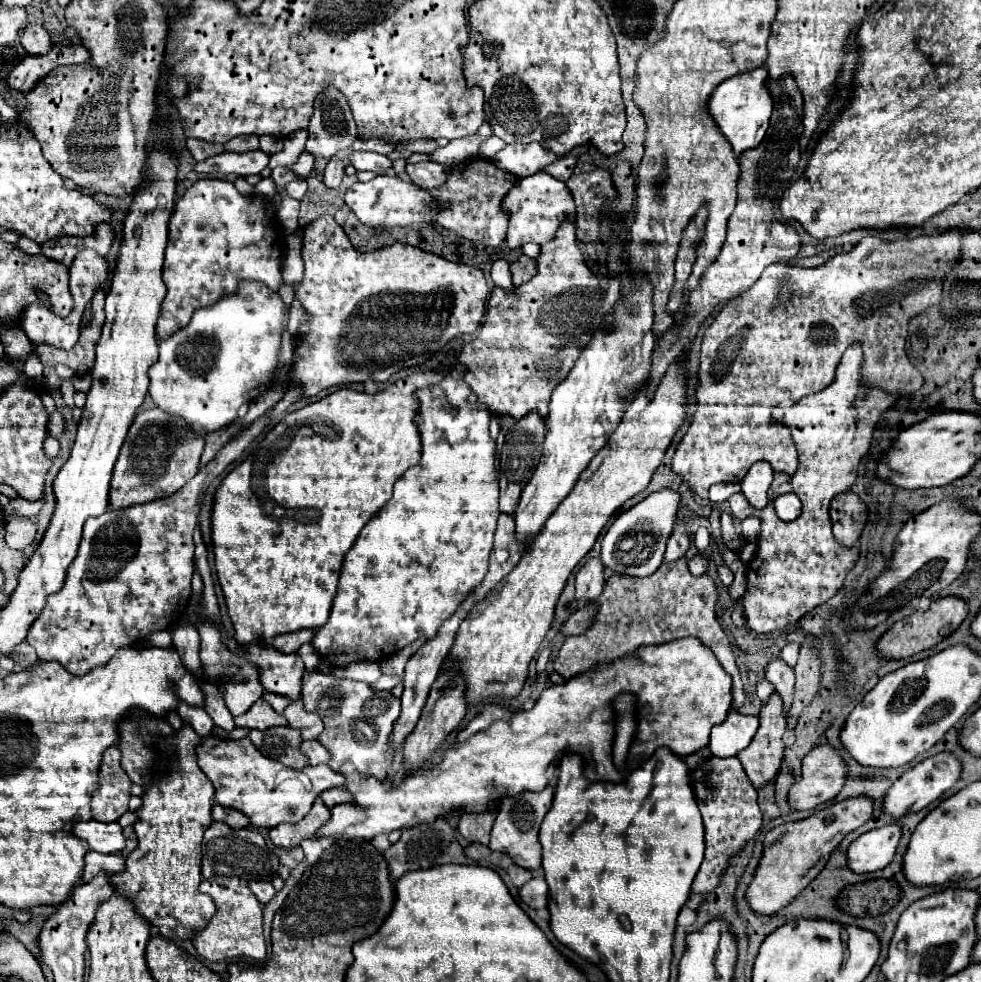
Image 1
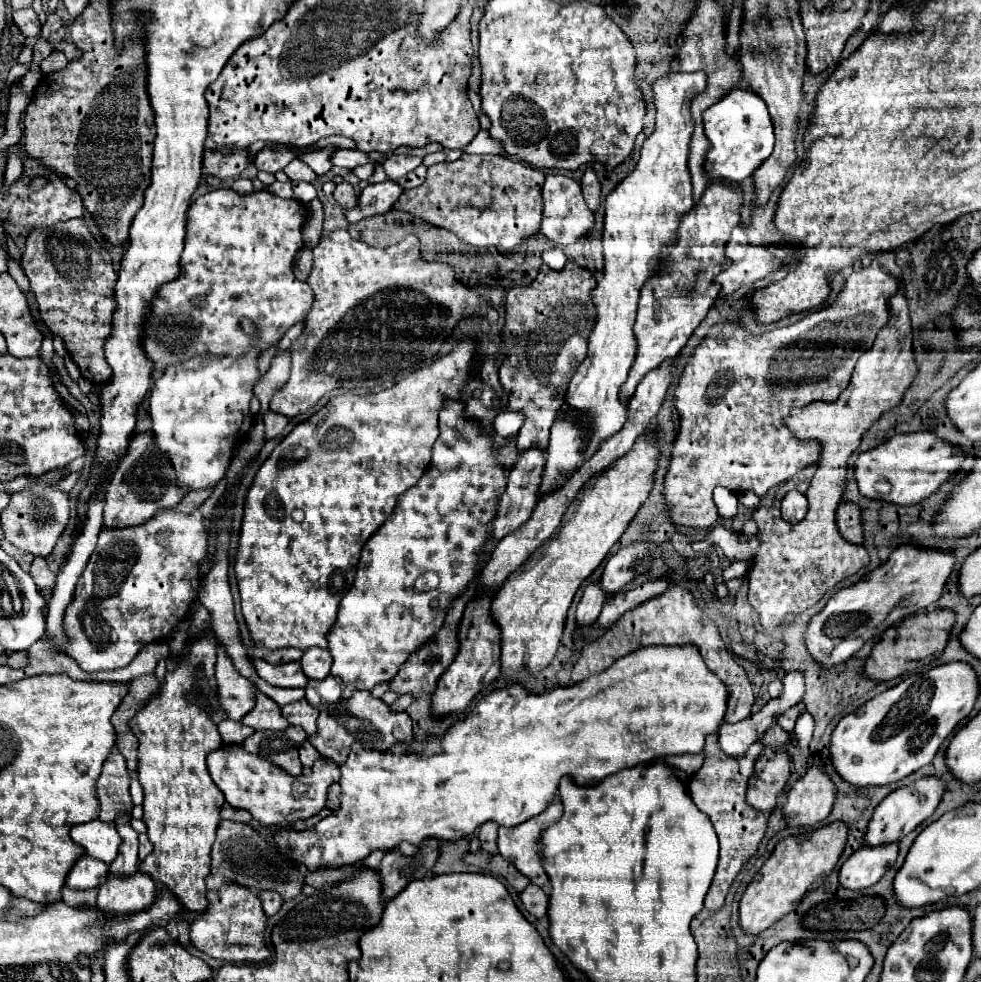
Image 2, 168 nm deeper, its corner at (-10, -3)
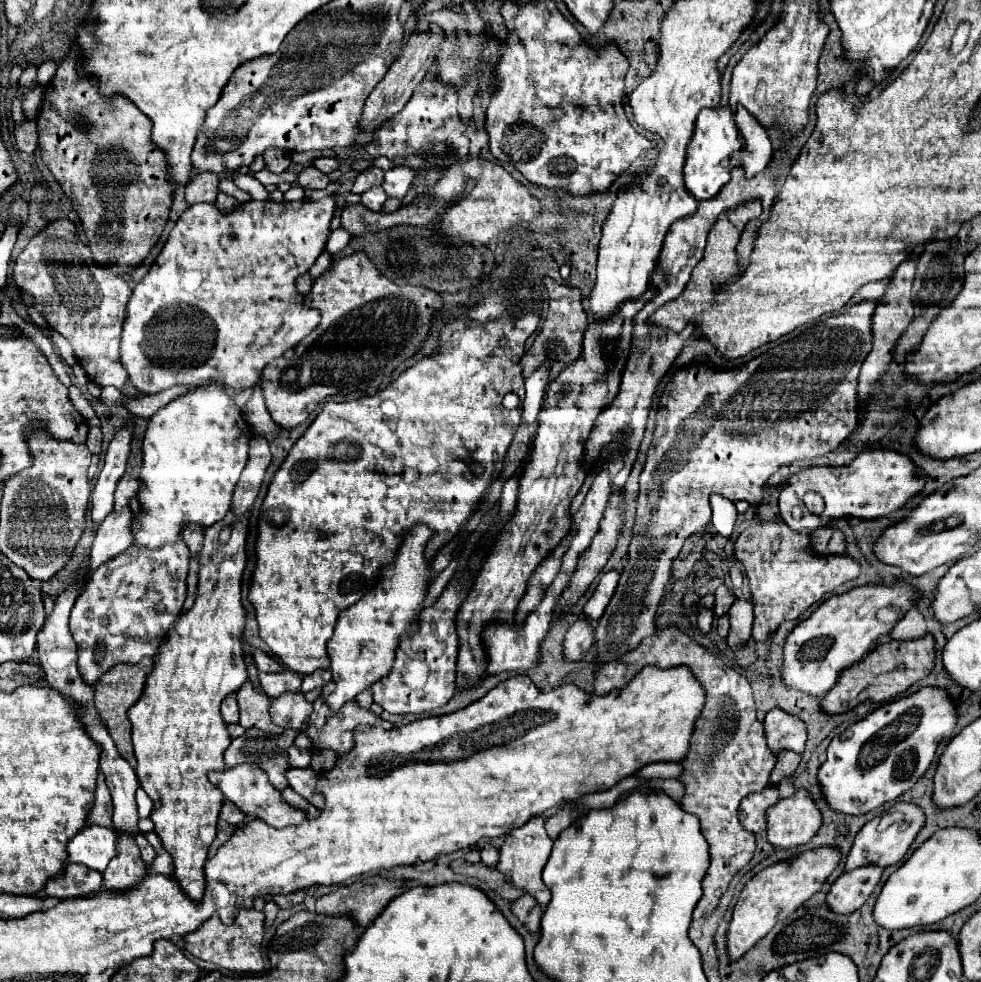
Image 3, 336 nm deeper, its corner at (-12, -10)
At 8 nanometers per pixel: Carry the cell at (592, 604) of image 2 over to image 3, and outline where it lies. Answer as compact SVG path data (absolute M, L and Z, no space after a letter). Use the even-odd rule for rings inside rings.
M578 618L564 636L564 658L568 662L582 660L584 654L590 650L592 642L594 642L592 624L586 622L586 618Z

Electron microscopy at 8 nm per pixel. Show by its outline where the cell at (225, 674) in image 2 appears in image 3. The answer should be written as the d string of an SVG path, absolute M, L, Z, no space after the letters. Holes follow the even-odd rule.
M230 694L224 702L222 702L222 718L226 724L236 724L238 722L238 704L236 704L236 696Z

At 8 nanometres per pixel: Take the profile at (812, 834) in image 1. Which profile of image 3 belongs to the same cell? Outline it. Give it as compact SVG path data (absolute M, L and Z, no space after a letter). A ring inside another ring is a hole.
M830 846L816 848L816 850L802 852L800 856L792 858L792 860L768 866L762 872L758 872L752 880L748 880L738 896L738 902L734 906L732 920L730 920L730 926L726 932L728 958L738 960L758 940L762 940L778 920L788 918L798 906L802 906L802 902L806 902L812 894L816 894L822 888L822 884L826 882L826 878L832 874L832 870L836 868L838 862L840 862L838 850L834 850Z

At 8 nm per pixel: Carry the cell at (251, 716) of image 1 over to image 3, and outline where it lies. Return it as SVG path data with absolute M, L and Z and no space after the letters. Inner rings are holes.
M244 682L240 690L236 692L236 700L240 706L240 726L248 728L260 728L260 730L270 730L270 698L262 694L252 682Z

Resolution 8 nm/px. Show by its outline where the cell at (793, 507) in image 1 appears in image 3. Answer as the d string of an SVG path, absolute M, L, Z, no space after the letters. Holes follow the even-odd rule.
M864 450L850 462L848 466L814 466L808 470L796 472L782 486L778 508L780 518L796 532L812 532L834 519L858 518L858 520L874 520L878 516L890 514L902 508L912 496L920 494L924 488L924 476L916 474L912 460L906 454L894 450ZM864 466L864 470L862 470ZM808 490L820 492L825 502L824 511L820 515L810 514L802 502L802 496Z

